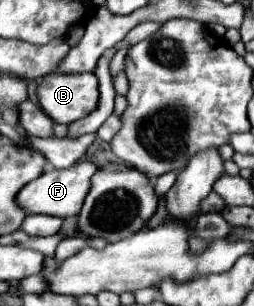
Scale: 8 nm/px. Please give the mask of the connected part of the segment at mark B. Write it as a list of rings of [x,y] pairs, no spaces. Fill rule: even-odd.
[[[94,73],[46,75],[38,83],[38,99],[42,111],[54,121],[70,125],[96,109],[98,81]]]

